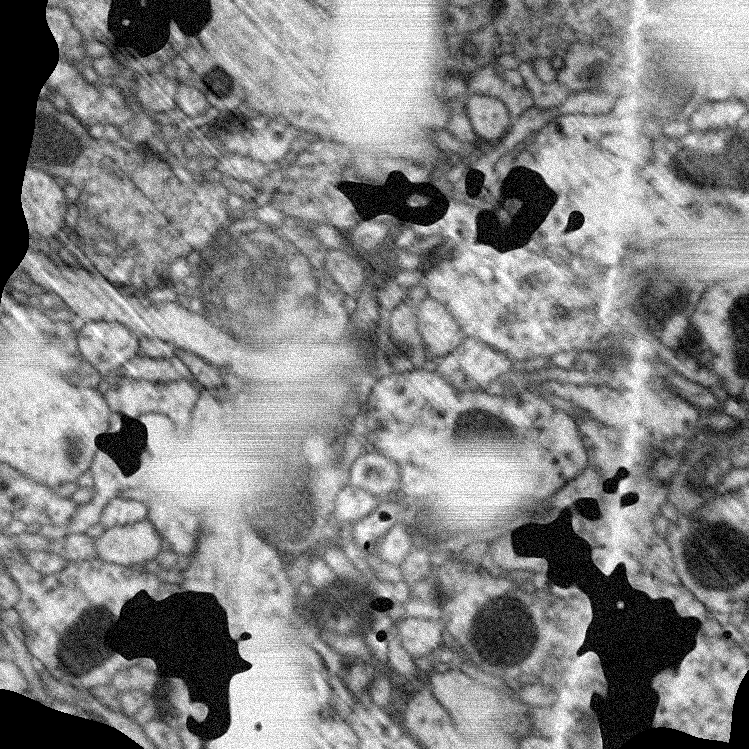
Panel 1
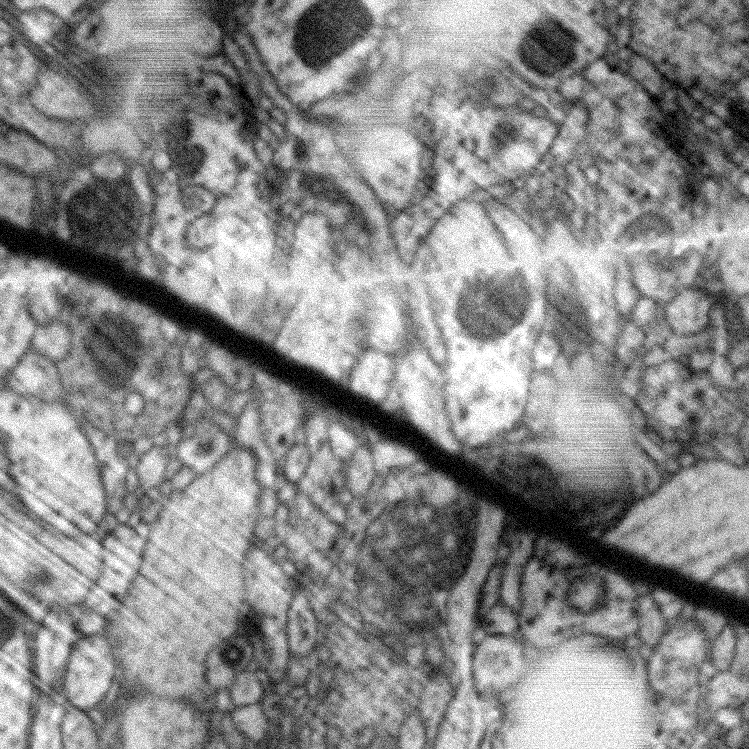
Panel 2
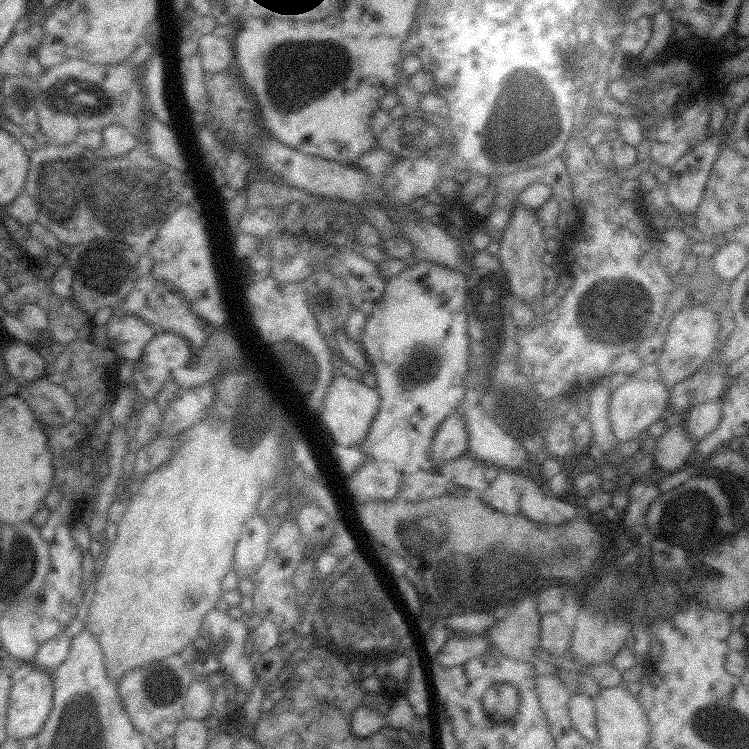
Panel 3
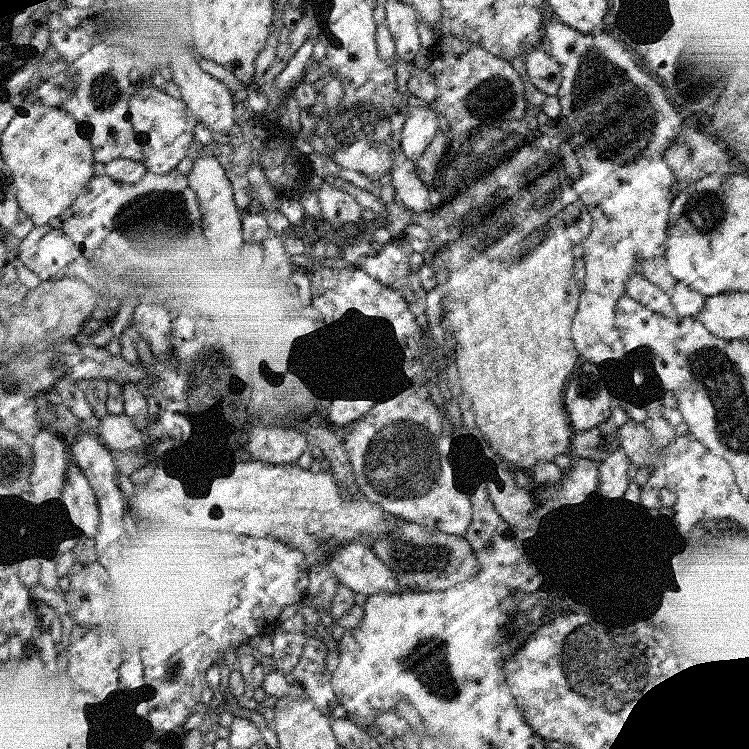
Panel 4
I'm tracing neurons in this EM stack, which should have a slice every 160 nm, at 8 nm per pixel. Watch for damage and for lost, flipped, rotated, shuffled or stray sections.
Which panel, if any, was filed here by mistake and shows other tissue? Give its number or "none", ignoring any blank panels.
none

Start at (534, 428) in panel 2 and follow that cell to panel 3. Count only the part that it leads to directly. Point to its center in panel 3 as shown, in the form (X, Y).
(464, 476)

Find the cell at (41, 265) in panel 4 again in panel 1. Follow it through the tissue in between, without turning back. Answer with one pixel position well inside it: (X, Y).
(121, 511)

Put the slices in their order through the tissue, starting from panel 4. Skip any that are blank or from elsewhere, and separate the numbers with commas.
4, 3, 1, 2

